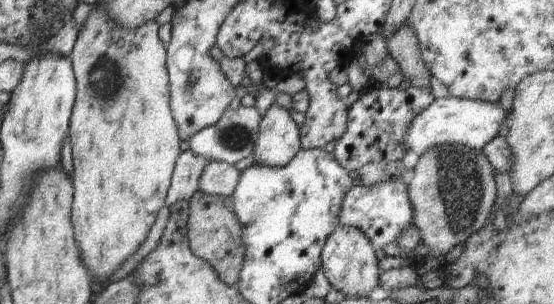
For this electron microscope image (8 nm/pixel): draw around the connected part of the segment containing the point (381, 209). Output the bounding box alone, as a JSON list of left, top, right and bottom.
[339,177,413,250]

